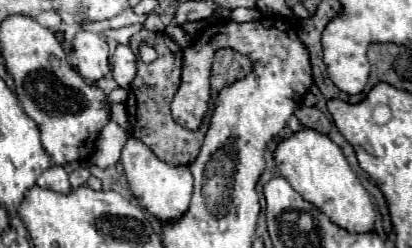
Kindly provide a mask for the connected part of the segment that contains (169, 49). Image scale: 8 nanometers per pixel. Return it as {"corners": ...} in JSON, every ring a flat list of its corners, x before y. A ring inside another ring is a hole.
{"corners":[[141,28,137,34,131,36,129,48,137,54,137,48,139,48,141,42,153,44,157,54,159,54,159,58,155,62,151,62,151,64,143,64,143,62,137,64,137,76,131,82,129,98,125,102,127,120,129,120,129,126,131,126,131,136,141,140,143,144,147,144,151,148,151,152,159,160,163,160,163,162,167,162,171,166,189,166,199,154,203,136,205,136,205,132,209,128,209,116,203,118,201,128,197,132,191,132,191,130,185,130,185,128,175,128,175,120,171,118,169,104,171,104,171,100,173,100,173,96,175,96,175,92,179,88,179,82,181,82,183,50,165,32,149,32,145,28]]}

